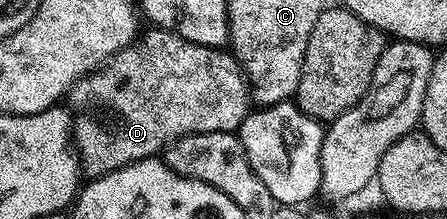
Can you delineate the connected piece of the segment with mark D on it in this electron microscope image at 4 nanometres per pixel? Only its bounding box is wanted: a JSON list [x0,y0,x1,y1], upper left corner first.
[79,28,249,179]

